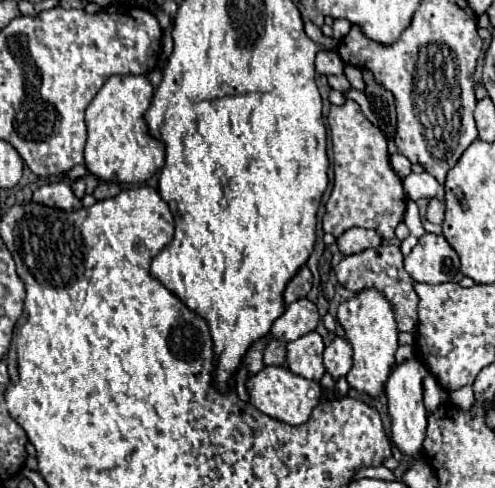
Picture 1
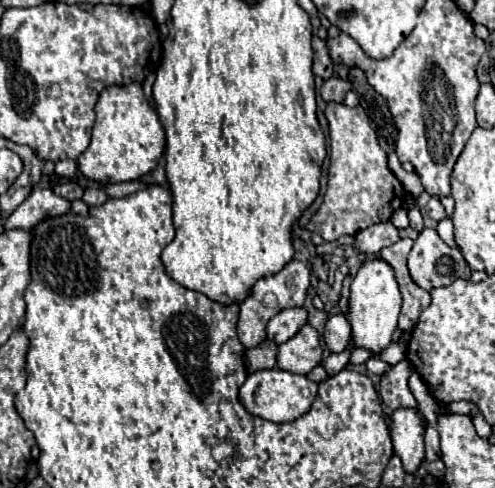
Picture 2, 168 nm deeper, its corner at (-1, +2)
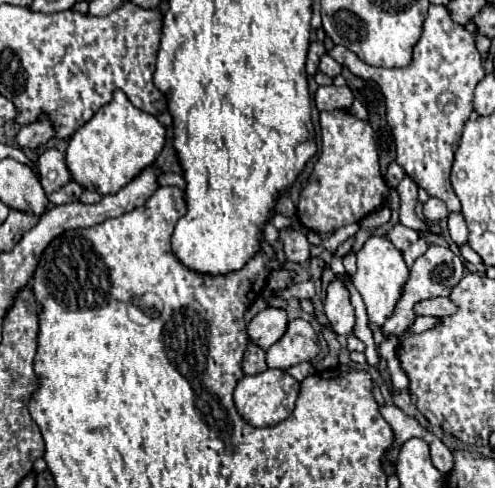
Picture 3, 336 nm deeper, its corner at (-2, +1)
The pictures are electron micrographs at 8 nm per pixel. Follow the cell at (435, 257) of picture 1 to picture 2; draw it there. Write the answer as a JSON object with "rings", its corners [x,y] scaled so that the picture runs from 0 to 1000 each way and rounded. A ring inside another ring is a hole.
{"rings":[[[857,467],[824,525],[832,574],[861,594],[905,586],[941,553],[937,525],[925,508],[909,508],[877,467]]]}

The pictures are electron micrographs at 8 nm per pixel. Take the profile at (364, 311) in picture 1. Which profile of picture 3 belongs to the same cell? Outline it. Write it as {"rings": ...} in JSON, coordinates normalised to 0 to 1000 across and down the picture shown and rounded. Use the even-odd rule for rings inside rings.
{"rings":[[[749,477],[749,486],[721,514],[721,555],[713,564],[713,580],[741,625],[749,674],[774,670],[778,654],[794,641],[822,572],[826,572],[826,547],[818,543],[814,518],[786,494],[778,477]]]}

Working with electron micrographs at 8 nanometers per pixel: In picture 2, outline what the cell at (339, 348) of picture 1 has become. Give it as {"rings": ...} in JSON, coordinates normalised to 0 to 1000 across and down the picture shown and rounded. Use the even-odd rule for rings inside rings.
{"rings":[[[679,643],[659,660],[655,701],[667,721],[695,721],[707,709],[707,664],[695,643]]]}

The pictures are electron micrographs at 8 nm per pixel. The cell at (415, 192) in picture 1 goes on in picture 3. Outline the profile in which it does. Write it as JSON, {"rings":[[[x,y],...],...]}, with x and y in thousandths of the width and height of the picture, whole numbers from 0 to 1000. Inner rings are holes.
{"rings":[[[911,436],[907,449],[903,449],[903,469],[907,469],[907,482],[911,490],[931,506],[931,502],[943,502],[943,486],[947,486],[947,469],[939,461],[939,449],[931,436]]]}

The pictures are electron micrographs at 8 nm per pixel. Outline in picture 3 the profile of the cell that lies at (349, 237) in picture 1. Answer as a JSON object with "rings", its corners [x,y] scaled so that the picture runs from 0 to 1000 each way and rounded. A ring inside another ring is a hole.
{"rings":[[[810,457],[794,461],[782,482],[786,482],[786,490],[794,494],[794,502],[798,502],[802,510],[810,510],[810,514],[818,514],[834,494],[846,490],[846,477],[842,477],[838,469],[826,469],[826,465],[810,461]]]}

